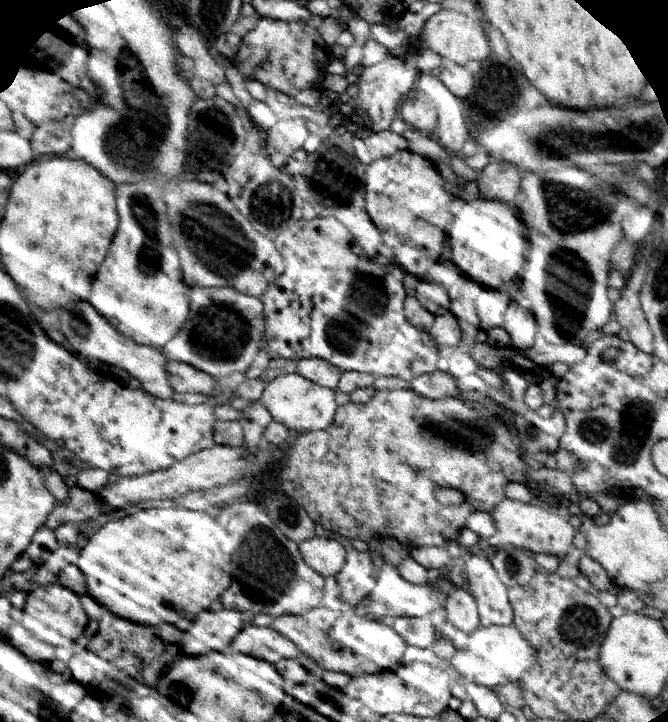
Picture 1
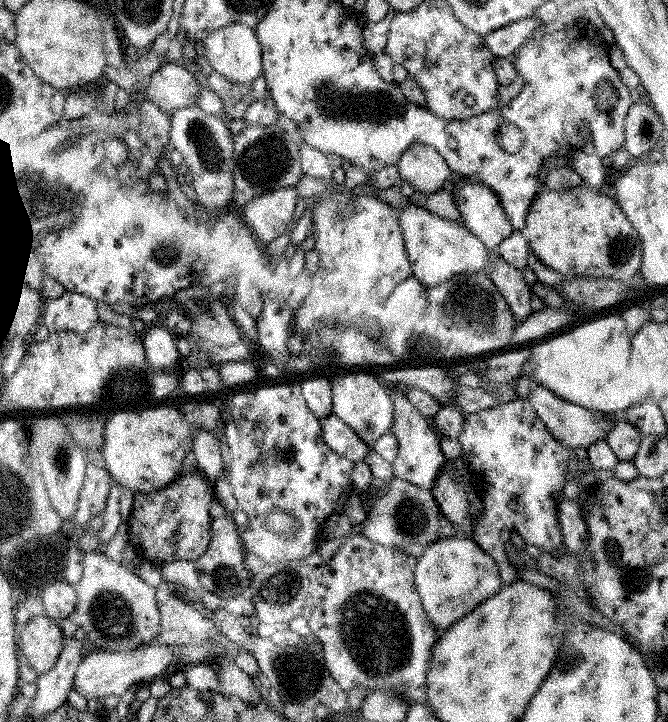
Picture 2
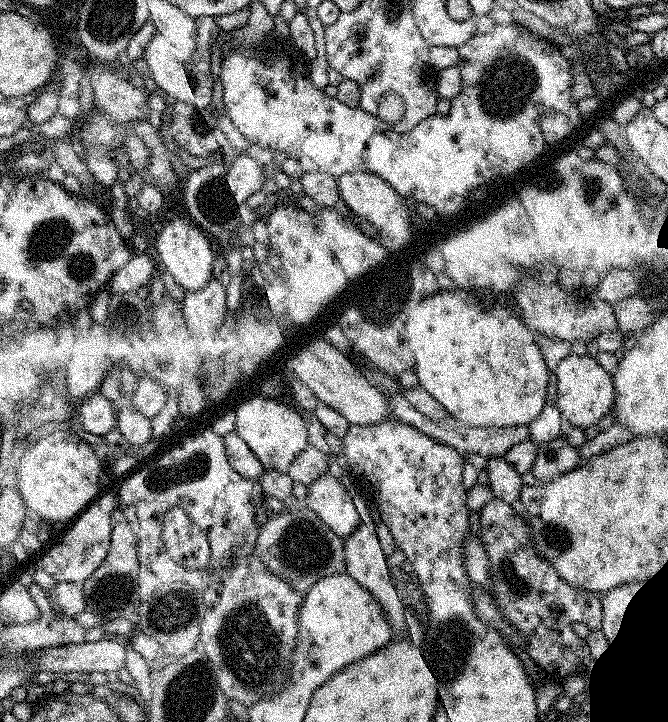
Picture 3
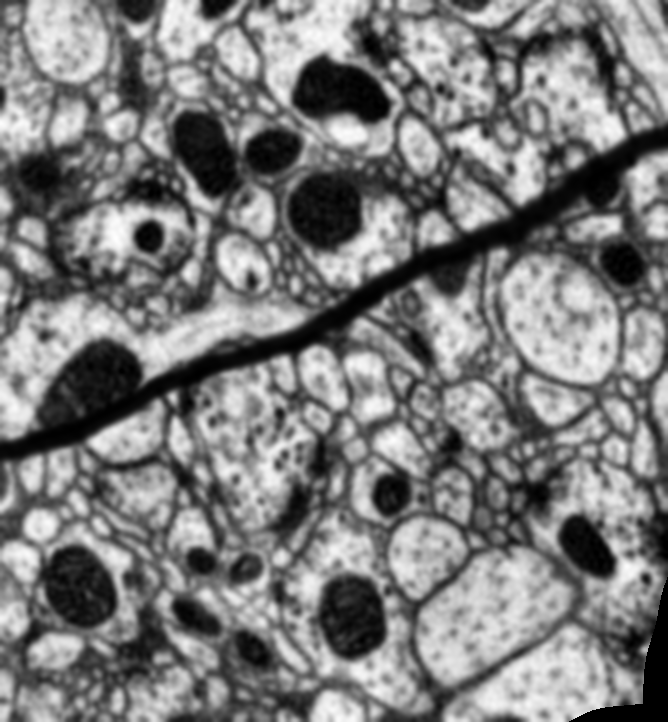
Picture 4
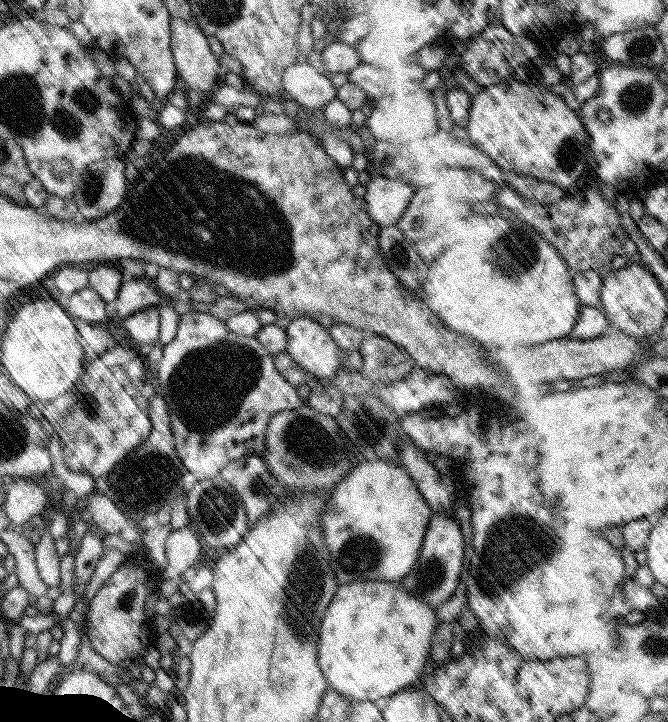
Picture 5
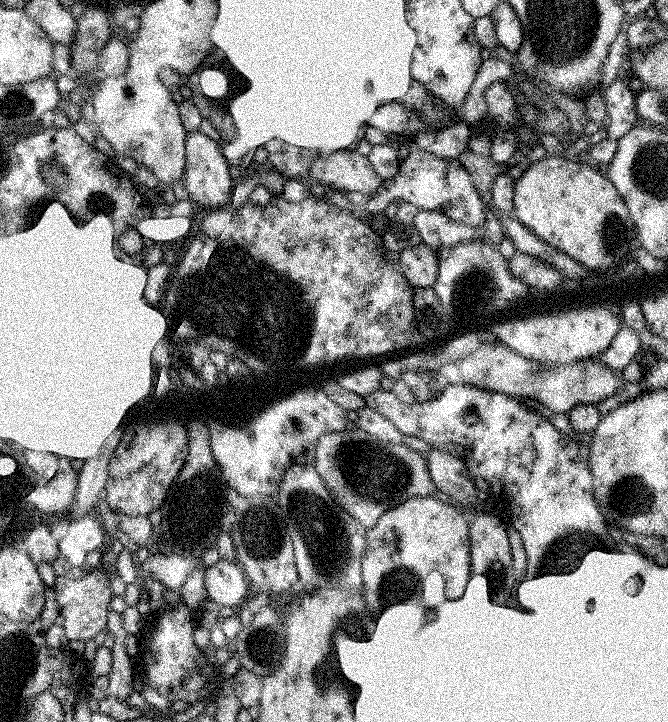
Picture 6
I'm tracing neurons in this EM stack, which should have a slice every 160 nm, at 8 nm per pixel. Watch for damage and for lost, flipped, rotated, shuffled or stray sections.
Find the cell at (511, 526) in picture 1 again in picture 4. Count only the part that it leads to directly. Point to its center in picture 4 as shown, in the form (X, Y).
(244, 266)

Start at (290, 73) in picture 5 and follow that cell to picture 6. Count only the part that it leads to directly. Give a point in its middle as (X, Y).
(350, 173)

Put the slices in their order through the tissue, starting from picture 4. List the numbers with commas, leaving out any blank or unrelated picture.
4, 2, 3, 1, 6, 5

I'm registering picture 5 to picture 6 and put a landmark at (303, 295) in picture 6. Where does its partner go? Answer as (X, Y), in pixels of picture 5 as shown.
(264, 223)

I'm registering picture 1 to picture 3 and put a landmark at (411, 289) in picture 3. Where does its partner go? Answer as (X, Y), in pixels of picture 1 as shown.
(236, 579)

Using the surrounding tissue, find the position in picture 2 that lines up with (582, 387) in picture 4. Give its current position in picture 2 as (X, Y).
(615, 413)

